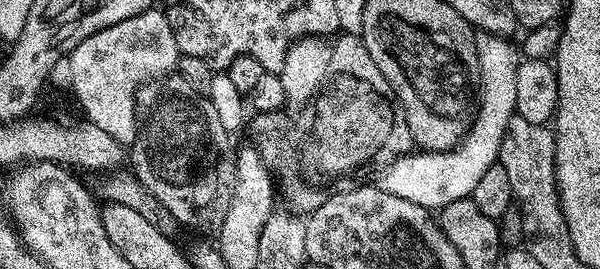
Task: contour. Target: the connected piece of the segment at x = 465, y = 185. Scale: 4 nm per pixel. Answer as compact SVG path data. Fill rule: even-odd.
M484 29L476 32L481 86L483 88L483 109L478 110L473 128L460 144L444 153L416 153L397 159L379 179L384 191L395 193L405 201L426 209L440 209L451 205L451 201L468 199L472 196L475 184L483 178L483 173L498 162L497 154L509 118L515 114L515 77L522 56L508 43L506 36Z

